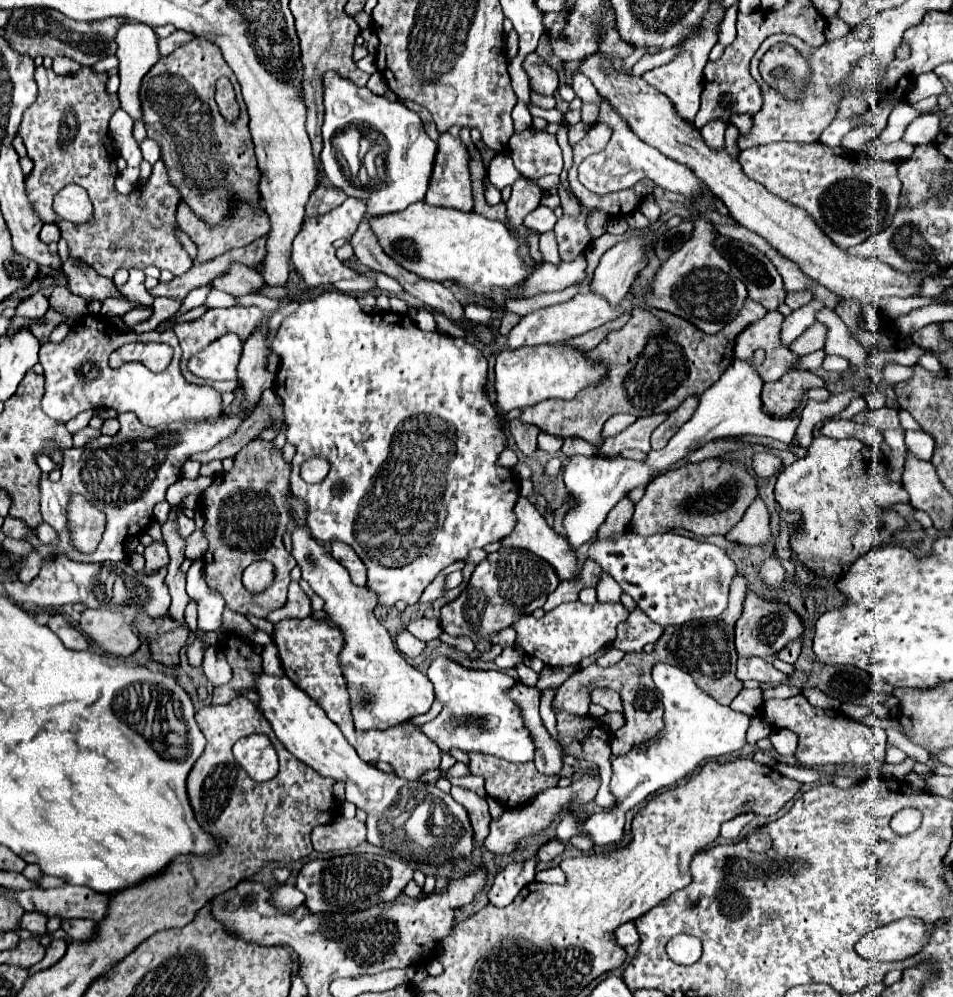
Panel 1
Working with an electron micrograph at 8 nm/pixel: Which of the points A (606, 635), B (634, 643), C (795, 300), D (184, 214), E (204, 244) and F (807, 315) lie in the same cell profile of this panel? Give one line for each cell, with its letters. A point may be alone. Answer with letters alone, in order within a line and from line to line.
A
B
C
D E
F

